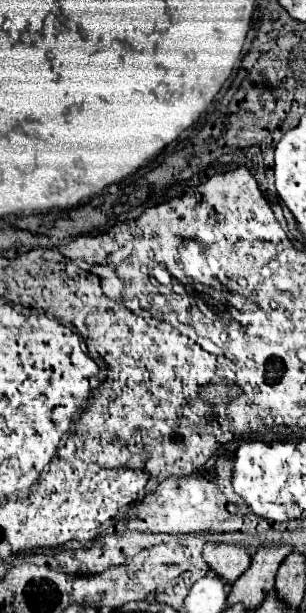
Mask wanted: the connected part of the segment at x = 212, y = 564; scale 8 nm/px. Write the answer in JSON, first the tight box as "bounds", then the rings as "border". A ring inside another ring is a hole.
{"bounds":[202,543,250,585],"border":[[[206,543],[202,553],[208,569],[216,573],[224,583],[232,585],[250,565],[250,555],[240,545]]]}

